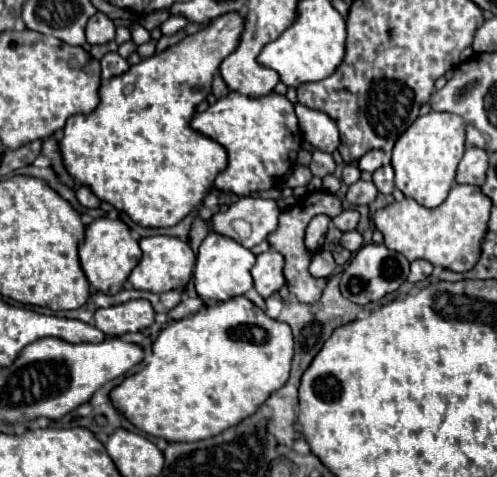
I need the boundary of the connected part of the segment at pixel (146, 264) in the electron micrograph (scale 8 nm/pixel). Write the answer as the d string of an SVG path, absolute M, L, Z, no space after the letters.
M150 236L150 238L140 240L140 248L142 248L144 256L128 278L132 288L156 292L156 294L176 290L176 288L182 288L182 290L186 288L188 280L192 278L192 270L194 270L194 262L196 262L196 256L188 242L184 242L180 238L172 238L172 236Z

